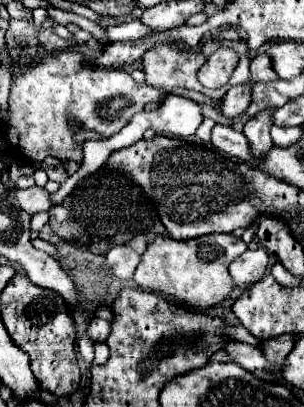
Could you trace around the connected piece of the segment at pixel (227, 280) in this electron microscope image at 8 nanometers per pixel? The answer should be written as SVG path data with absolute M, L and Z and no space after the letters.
M212 233L188 241L176 241L156 237L154 243L142 255L142 261L134 273L134 281L146 291L158 291L186 301L194 307L206 309L224 303L232 291L234 281L230 277L230 263L246 251L246 243L228 233Z

